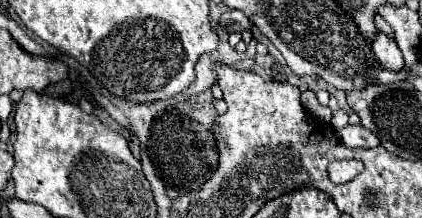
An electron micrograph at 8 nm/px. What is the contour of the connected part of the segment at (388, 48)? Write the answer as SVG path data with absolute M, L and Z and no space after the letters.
M379 32L371 50L373 50L373 54L375 54L375 58L377 58L377 62L379 62L379 66L383 70L401 72L401 68L403 68L403 54L401 54L401 50L399 50L395 40L391 40L383 32Z

